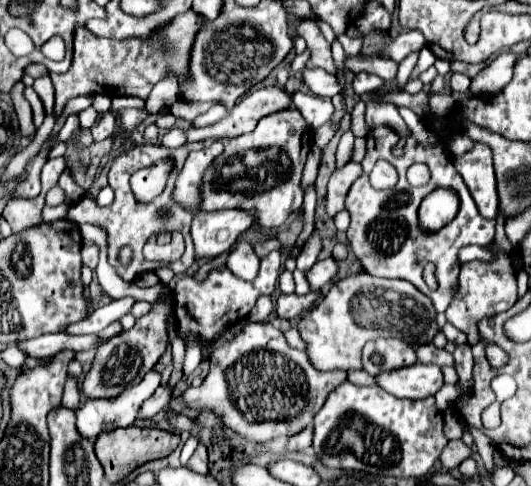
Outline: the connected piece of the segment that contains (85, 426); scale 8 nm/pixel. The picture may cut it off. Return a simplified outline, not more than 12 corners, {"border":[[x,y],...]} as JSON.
{"border":[[161,373],[115,399],[89,399],[75,409],[79,435],[131,425],[155,393]]}

